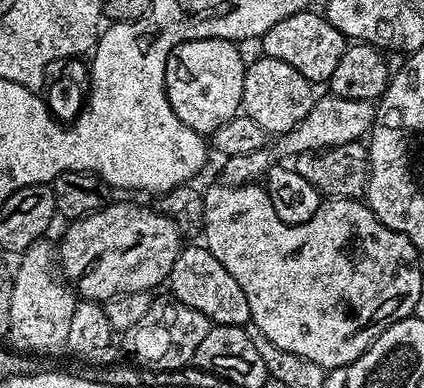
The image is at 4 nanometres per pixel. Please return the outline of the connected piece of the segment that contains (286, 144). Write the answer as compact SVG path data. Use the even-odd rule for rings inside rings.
M331 93L321 94L299 125L275 136L267 147L254 149L254 153L227 156L220 167L219 182L226 187L244 187L247 183L263 180L270 168L291 161L307 151L321 152L329 147L359 143L371 132L376 120L376 109L377 104L370 101L350 101Z

